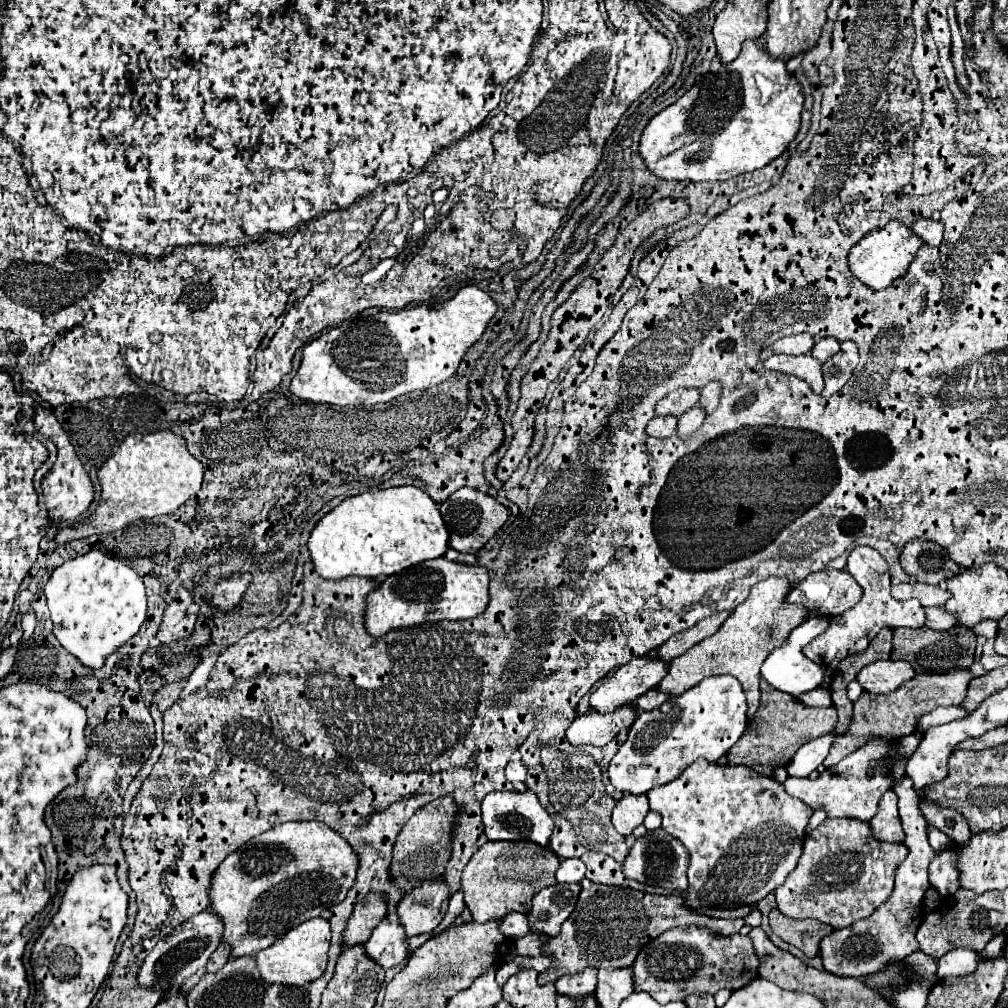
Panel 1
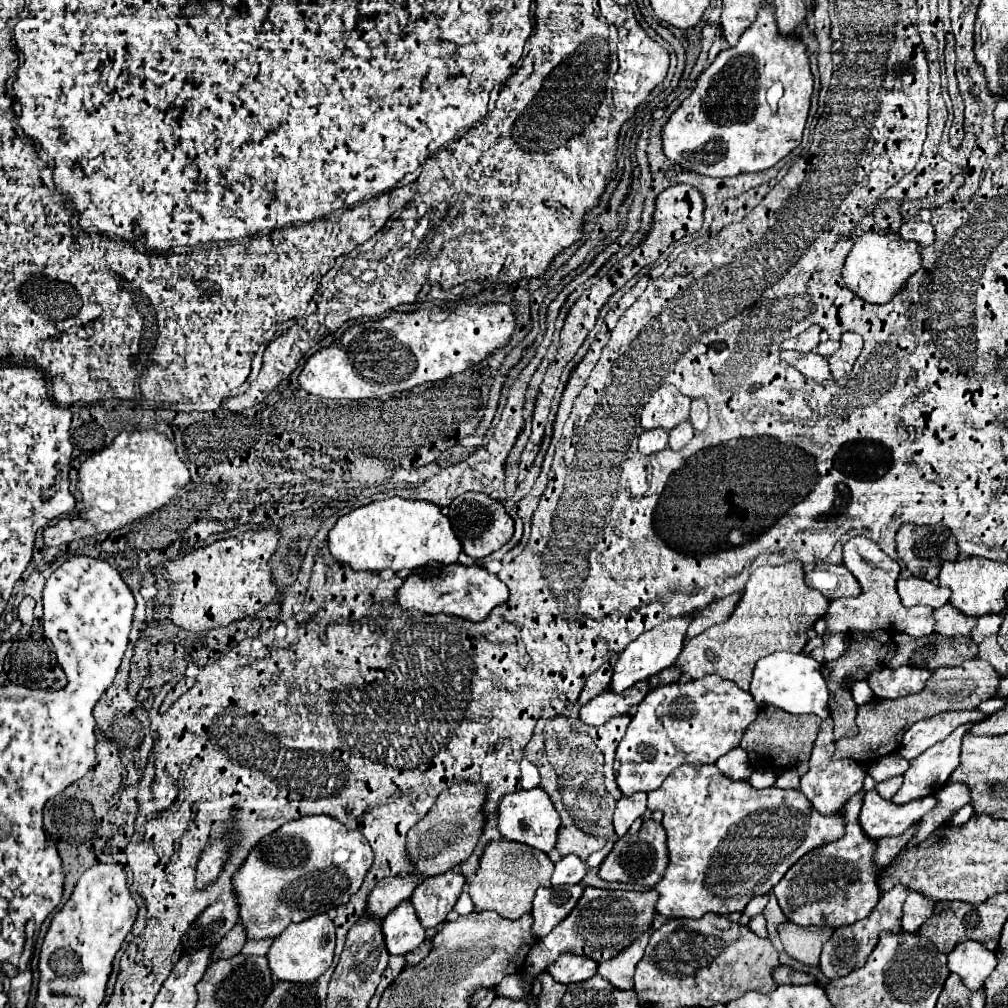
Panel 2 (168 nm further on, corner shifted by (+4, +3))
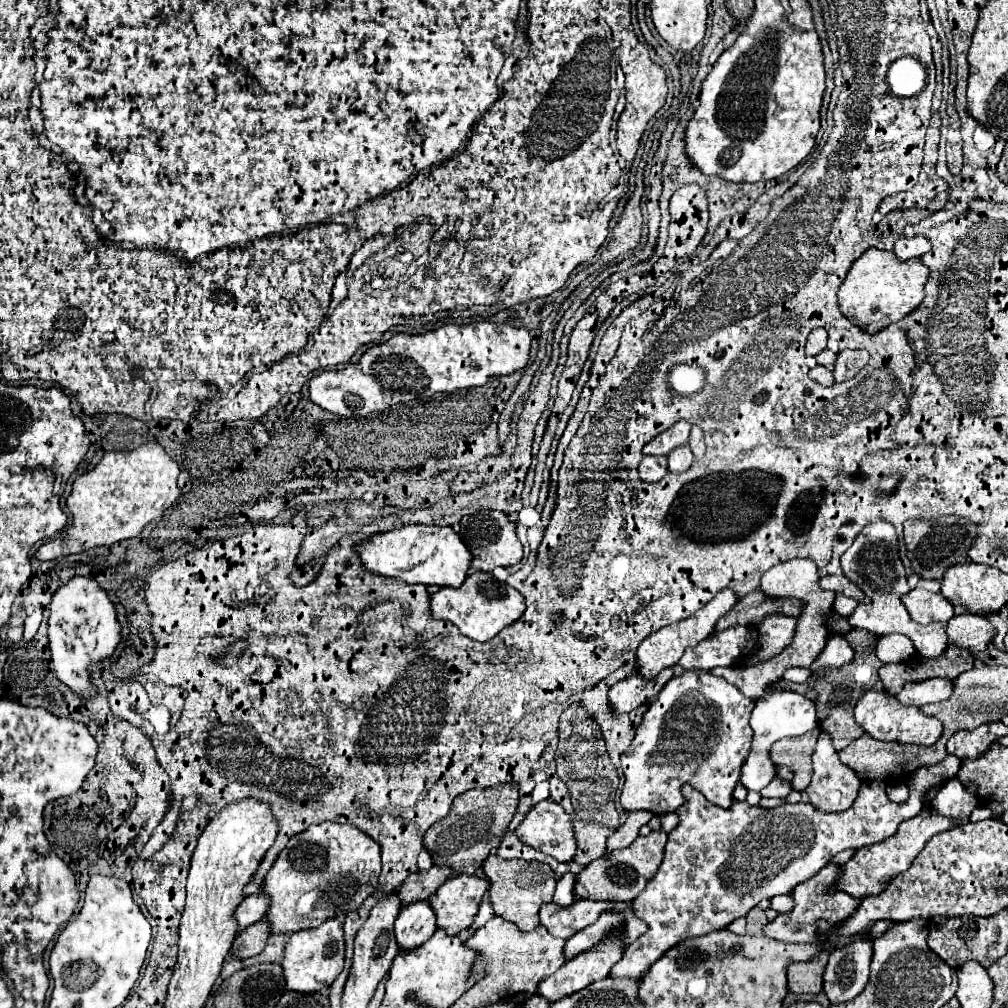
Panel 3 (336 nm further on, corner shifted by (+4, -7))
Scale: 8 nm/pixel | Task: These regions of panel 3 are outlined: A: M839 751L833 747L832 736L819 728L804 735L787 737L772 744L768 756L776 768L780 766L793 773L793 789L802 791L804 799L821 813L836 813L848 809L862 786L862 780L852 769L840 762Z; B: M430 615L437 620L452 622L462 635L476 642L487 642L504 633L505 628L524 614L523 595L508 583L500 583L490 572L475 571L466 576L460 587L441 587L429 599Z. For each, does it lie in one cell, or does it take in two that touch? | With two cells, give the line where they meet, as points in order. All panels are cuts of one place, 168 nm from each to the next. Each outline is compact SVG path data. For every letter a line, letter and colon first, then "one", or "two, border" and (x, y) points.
A: two, border (819, 730), (810, 755), (812, 775), (803, 791)
B: one

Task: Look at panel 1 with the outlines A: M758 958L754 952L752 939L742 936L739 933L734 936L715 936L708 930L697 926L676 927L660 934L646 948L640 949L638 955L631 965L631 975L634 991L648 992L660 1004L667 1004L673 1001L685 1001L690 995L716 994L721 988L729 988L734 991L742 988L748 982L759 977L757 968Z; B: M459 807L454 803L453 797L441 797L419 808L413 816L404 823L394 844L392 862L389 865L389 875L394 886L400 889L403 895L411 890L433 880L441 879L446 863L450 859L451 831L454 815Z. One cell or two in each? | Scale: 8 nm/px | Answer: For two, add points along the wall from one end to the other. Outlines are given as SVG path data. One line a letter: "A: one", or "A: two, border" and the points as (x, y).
A: one
B: one

